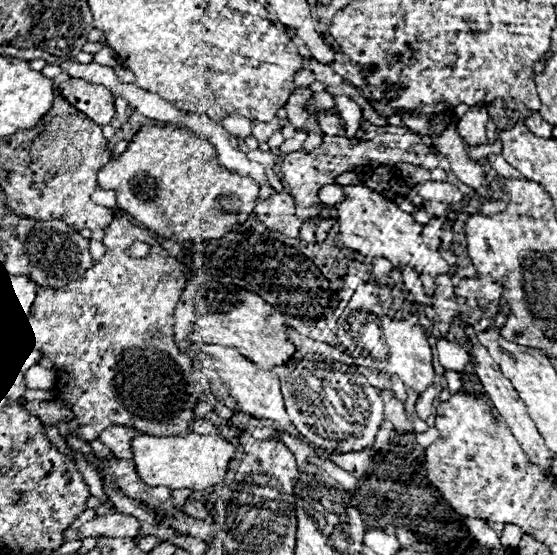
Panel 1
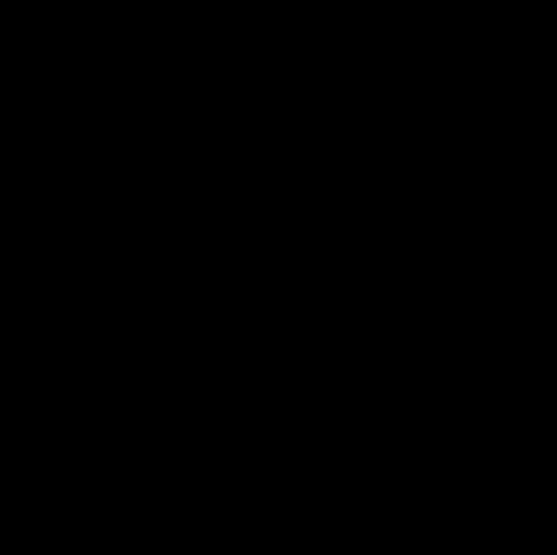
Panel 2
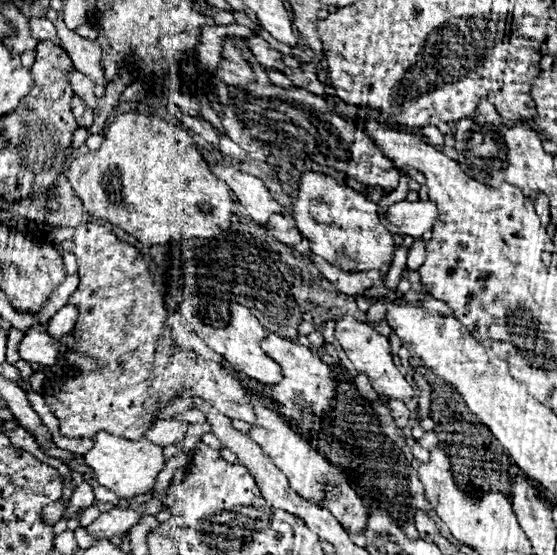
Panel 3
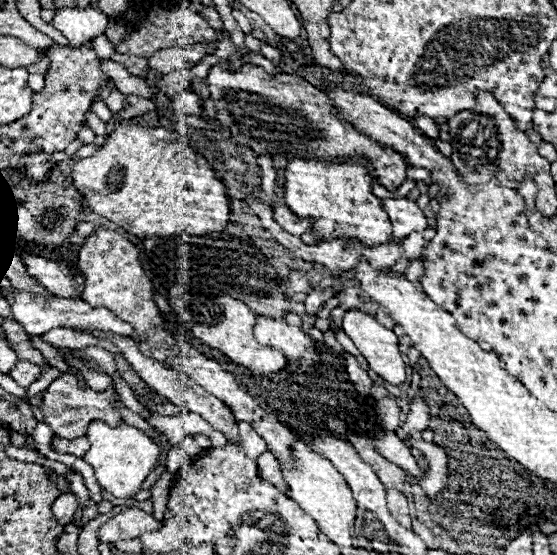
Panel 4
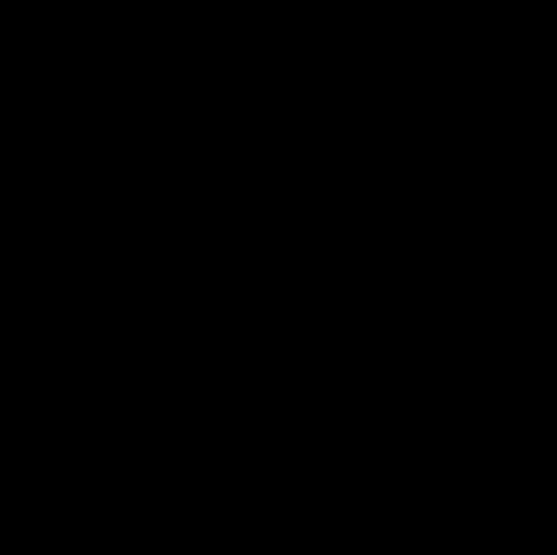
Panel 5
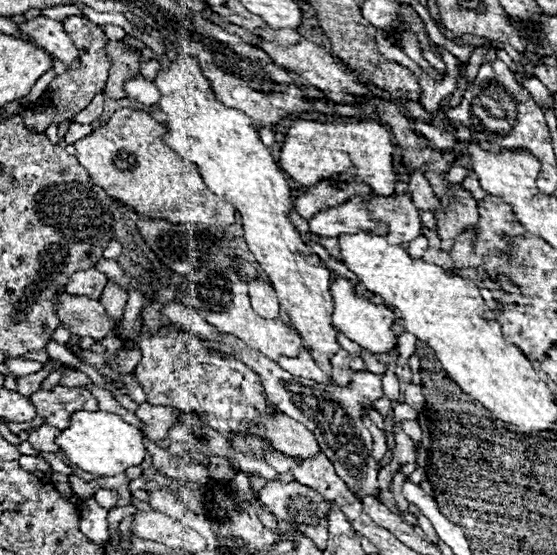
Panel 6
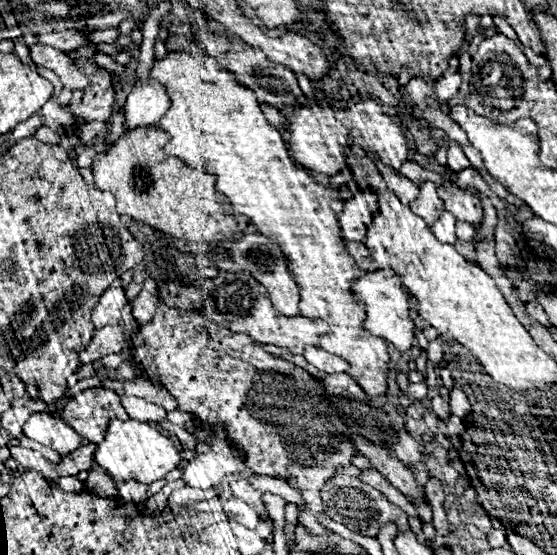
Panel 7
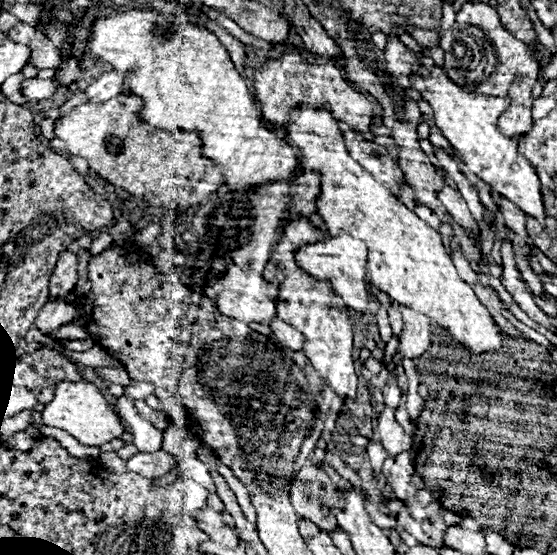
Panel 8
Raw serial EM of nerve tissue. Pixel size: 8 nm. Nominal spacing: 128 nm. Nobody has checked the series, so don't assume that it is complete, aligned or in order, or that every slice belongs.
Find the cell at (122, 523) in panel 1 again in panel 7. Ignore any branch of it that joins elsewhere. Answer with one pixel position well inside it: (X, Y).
(228, 533)

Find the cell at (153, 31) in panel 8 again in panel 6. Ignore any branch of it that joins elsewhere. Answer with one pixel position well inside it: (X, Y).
(217, 140)

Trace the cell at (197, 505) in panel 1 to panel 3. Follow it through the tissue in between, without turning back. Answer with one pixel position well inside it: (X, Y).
(161, 548)

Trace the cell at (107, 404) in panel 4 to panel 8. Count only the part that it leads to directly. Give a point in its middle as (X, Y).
(38, 373)

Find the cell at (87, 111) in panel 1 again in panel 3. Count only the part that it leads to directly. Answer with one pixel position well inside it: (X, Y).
(85, 117)

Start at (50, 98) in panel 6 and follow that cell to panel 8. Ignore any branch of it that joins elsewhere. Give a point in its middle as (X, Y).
(70, 72)

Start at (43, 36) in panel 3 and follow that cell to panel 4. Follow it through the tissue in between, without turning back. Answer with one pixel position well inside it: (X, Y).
(8, 20)

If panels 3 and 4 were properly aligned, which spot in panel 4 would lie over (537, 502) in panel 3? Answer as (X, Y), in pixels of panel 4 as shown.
(534, 501)

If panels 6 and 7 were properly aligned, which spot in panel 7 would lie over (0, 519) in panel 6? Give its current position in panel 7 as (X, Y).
(55, 546)

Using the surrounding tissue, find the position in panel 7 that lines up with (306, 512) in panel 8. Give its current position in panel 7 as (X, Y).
(356, 523)

